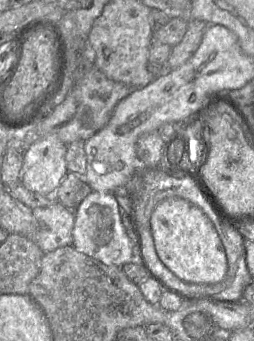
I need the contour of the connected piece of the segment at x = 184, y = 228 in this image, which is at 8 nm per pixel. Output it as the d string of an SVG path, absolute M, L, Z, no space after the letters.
M172 197L160 202L150 218L151 232L160 260L187 283L215 284L227 273L227 257L212 222L191 202Z

